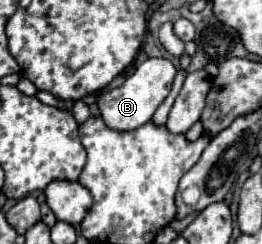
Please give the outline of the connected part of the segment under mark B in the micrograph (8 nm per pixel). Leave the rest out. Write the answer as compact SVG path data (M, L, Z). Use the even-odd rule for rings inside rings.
M162 57L146 59L142 65L138 65L134 75L130 75L120 87L106 91L98 97L96 105L100 109L104 123L114 131L134 131L146 125L152 119L158 105L168 97L174 77L176 77L176 67L168 59Z

